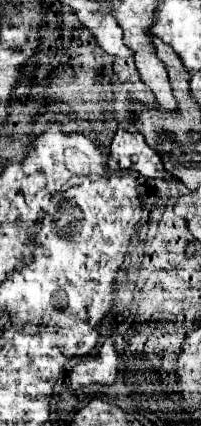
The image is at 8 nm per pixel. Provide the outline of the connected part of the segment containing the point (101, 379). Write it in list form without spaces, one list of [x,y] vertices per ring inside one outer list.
[[[109,337],[109,339],[105,339],[105,343],[95,359],[83,361],[73,367],[73,371],[69,373],[69,379],[71,379],[73,391],[77,391],[91,383],[111,385],[115,381],[115,375],[117,375],[117,353],[115,353],[113,341]]]

